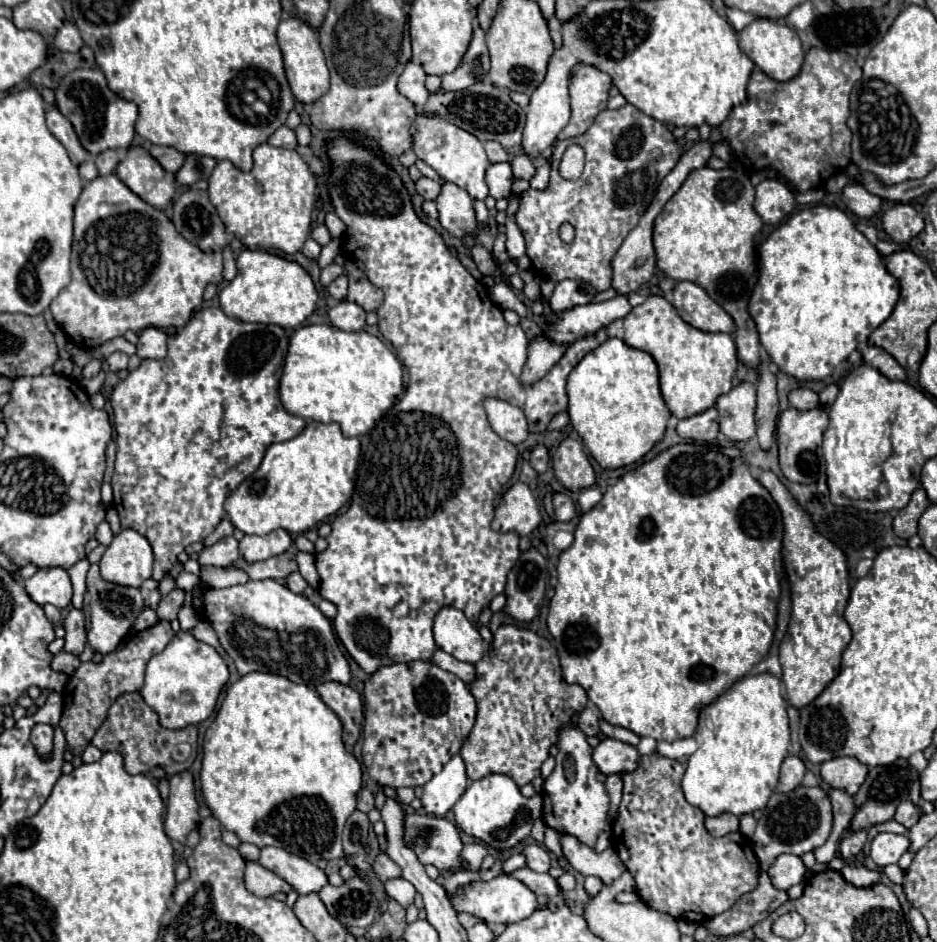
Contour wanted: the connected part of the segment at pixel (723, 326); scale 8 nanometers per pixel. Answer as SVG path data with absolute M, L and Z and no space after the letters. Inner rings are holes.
M677 281L673 287L673 307L681 319L701 331L733 331L733 319L719 307L699 285L691 281Z

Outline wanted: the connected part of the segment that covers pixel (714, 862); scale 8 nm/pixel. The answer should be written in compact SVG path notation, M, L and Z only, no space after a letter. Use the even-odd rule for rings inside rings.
M643 755L641 767L623 777L623 801L619 815L613 821L611 847L619 853L623 865L633 875L637 885L637 895L655 911L667 913L675 919L689 923L703 923L723 911L727 911L741 895L753 891L759 883L759 863L757 857L741 833L729 833L725 837L713 837L705 831L705 815L699 807L687 803L681 791L681 775L685 765L669 759L669 765L659 755Z

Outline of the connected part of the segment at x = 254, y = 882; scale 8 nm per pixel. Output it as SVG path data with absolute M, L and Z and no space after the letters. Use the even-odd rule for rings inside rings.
M247 861L245 885L257 897L271 897L279 891L283 891L283 893L291 891L289 883L285 883L279 875L275 875L273 871L269 871L269 869L261 867L259 863L253 863L253 861Z

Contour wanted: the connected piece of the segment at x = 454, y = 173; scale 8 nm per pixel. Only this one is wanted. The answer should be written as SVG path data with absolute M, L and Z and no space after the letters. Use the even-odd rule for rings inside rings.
M417 113L415 121L413 121L411 135L413 135L415 155L423 163L433 167L445 181L451 181L451 183L459 185L473 199L485 199L489 195L487 183L485 183L485 171L489 167L489 159L485 155L483 143L475 135L469 135L467 131L463 131L461 127L449 123L447 119L443 119L437 113L435 115Z

